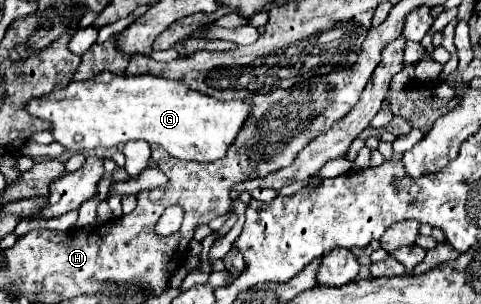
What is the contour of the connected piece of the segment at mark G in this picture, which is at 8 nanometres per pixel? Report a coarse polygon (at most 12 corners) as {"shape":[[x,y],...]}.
{"shape":[[102,72],[26,110],[70,152],[130,140],[226,156],[252,112],[152,74]]}

